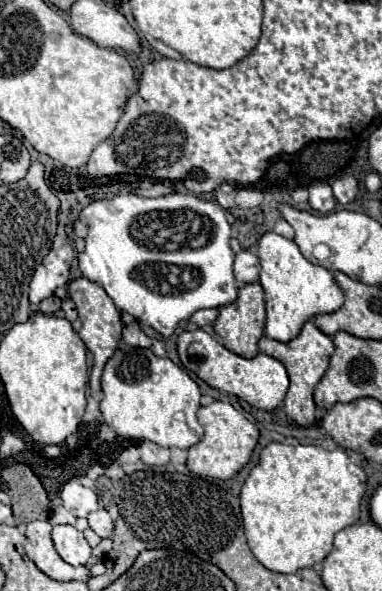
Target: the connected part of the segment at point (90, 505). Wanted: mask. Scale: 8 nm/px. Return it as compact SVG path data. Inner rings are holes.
M71 479L61 489L61 501L63 501L63 507L75 517L87 517L93 509L99 507L97 493L93 489L83 487L77 479Z

